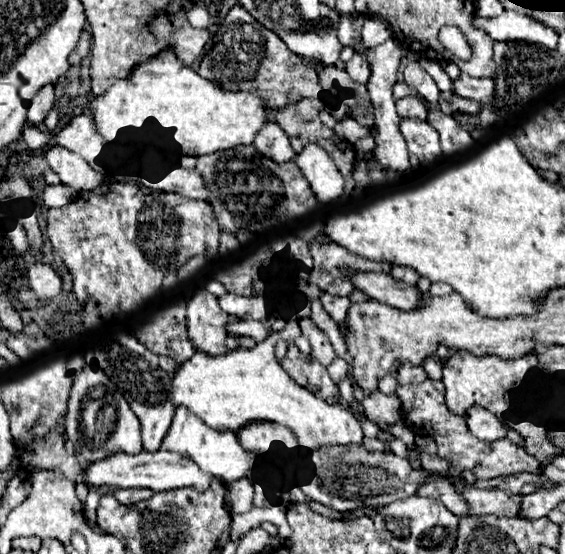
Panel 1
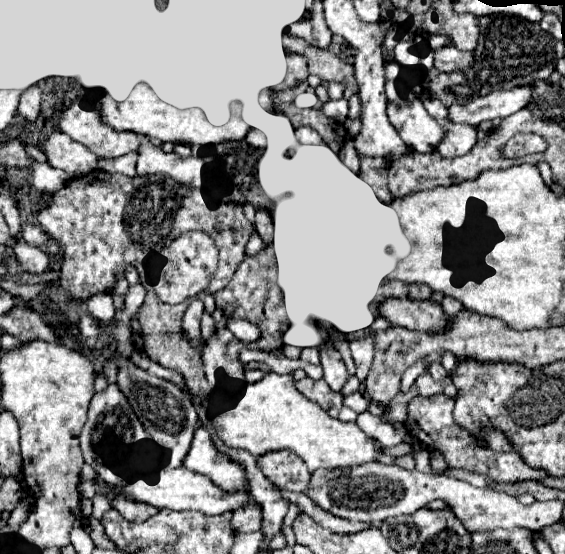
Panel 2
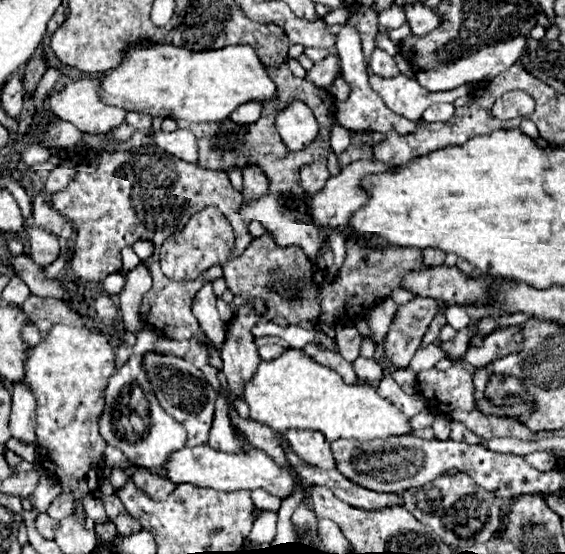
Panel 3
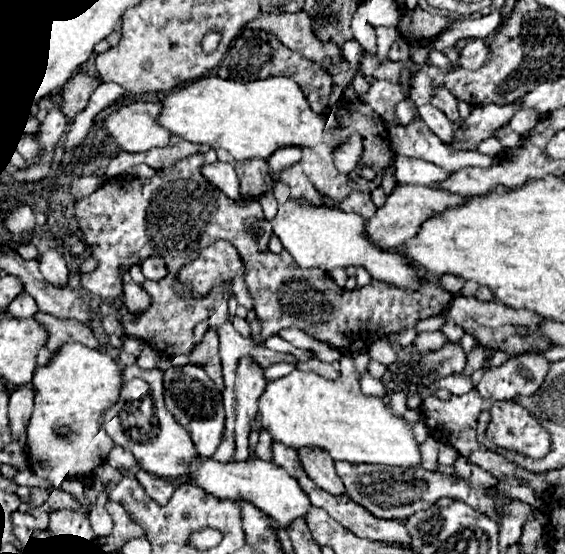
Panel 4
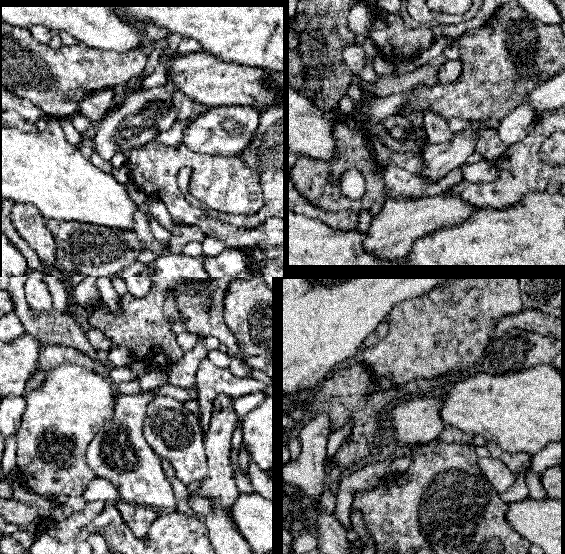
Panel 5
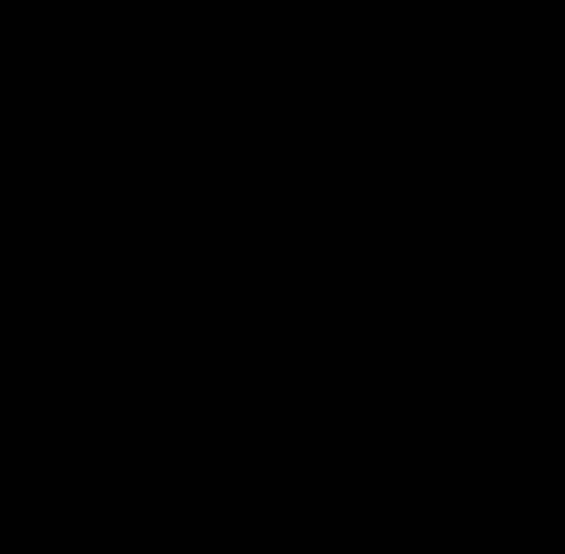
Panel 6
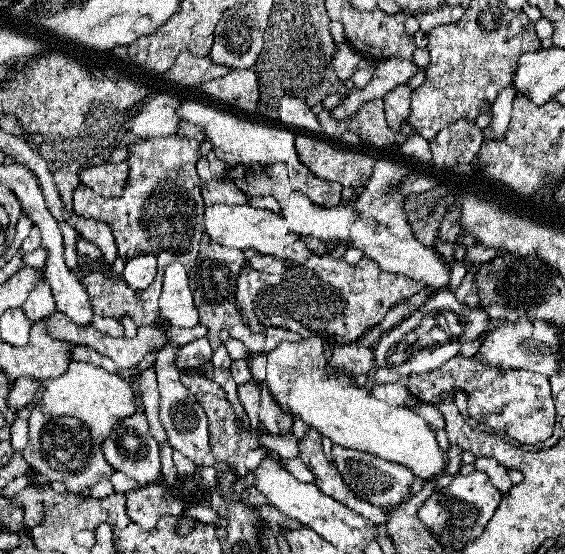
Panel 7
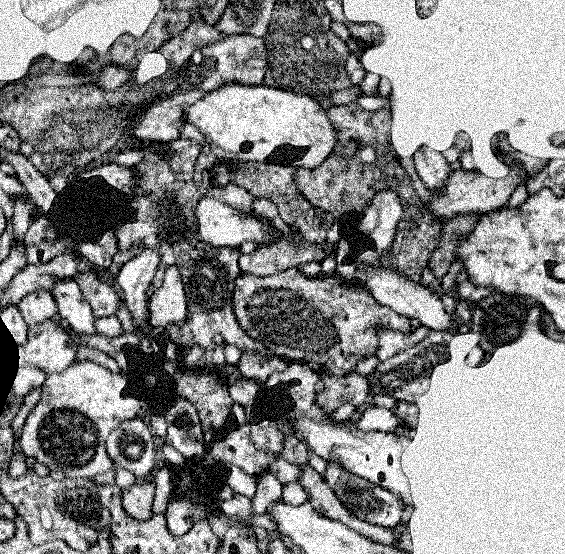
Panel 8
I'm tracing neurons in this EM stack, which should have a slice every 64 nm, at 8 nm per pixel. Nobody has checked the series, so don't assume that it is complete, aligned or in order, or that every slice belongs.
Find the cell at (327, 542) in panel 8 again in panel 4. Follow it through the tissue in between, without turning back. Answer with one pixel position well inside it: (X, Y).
(268, 487)

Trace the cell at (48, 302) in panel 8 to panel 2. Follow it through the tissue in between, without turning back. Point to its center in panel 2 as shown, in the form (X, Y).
(33, 259)

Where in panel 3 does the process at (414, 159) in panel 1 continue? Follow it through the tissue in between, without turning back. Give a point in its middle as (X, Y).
(403, 94)

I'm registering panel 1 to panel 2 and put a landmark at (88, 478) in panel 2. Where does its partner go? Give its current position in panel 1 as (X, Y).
(80, 464)

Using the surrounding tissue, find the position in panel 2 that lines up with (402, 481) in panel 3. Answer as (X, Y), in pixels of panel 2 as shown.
(382, 513)

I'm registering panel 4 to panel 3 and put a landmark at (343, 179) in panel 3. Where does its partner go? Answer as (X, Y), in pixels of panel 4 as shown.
(388, 205)

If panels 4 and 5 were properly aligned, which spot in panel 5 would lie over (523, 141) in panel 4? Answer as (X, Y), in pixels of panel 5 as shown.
(508, 151)

